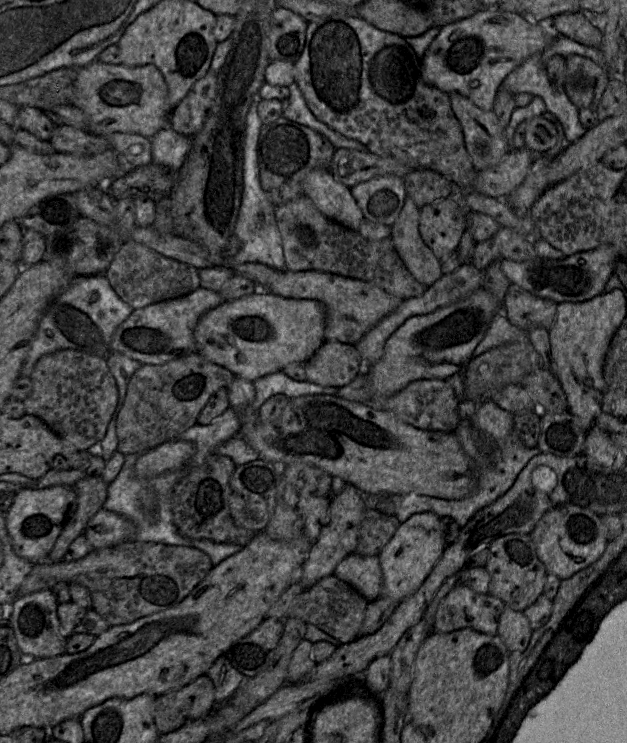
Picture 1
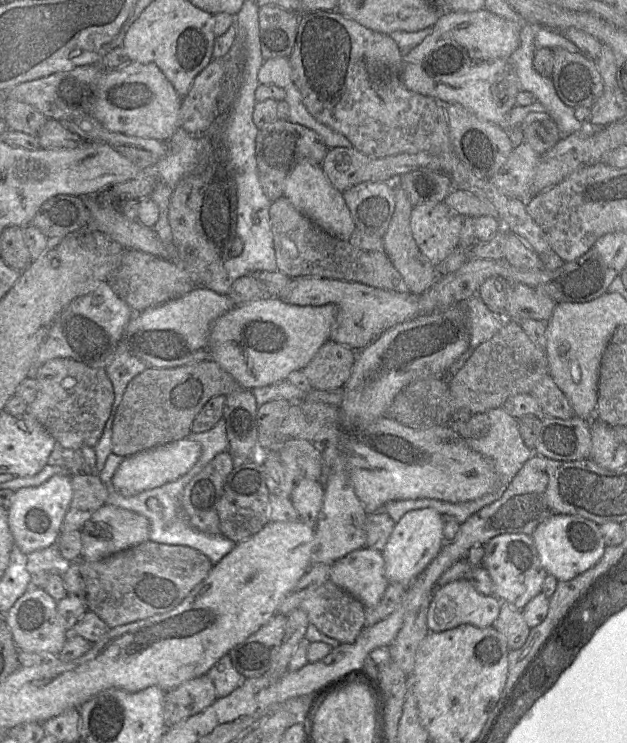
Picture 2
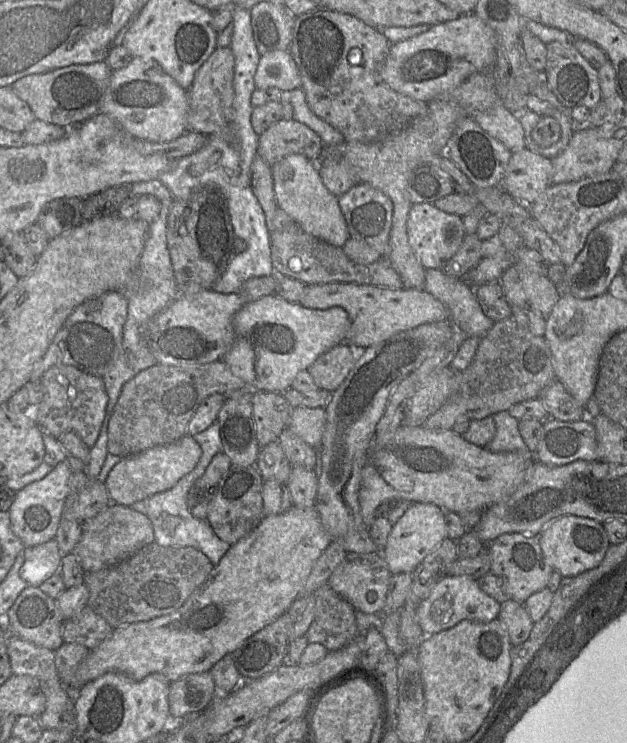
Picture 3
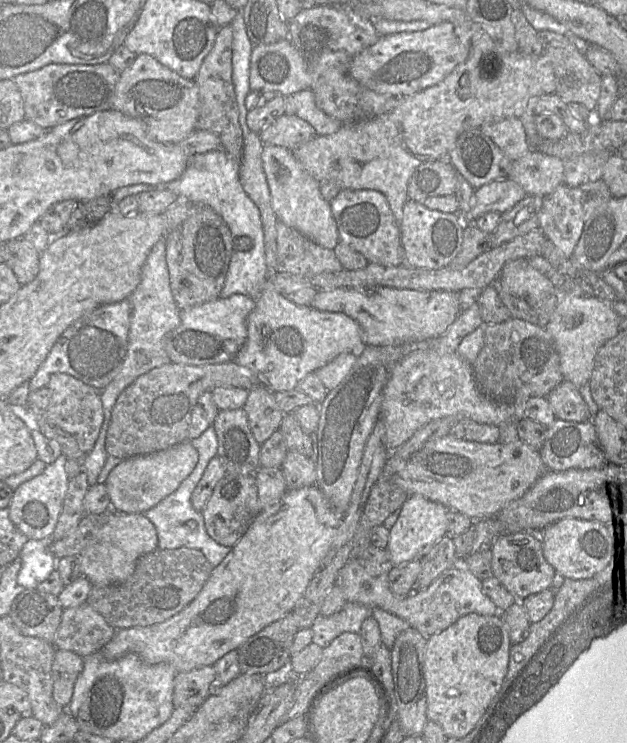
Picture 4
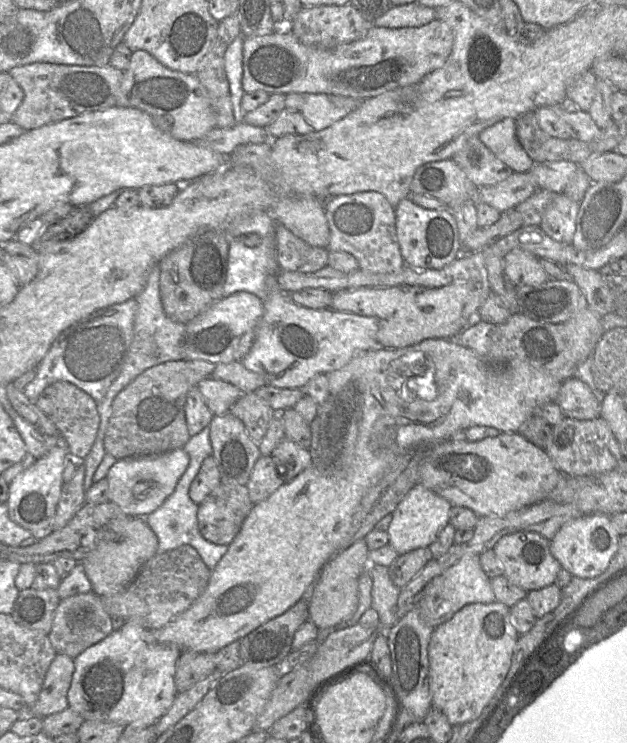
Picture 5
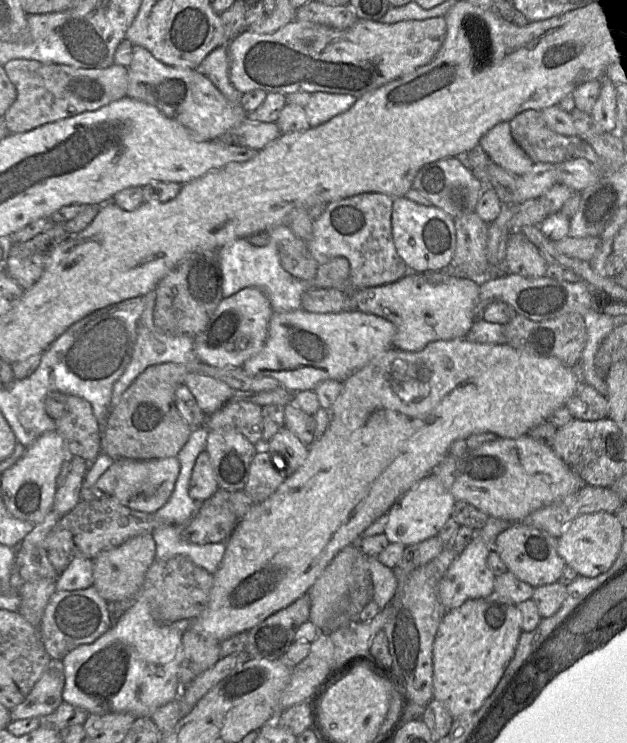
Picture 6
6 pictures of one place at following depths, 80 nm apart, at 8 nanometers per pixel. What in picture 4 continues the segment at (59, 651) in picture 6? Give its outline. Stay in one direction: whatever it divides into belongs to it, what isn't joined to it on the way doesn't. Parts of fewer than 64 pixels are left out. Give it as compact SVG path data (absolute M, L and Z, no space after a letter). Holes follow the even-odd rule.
M84 602L63 610L54 645L57 650L68 650L84 658L100 651L115 632L101 614Z

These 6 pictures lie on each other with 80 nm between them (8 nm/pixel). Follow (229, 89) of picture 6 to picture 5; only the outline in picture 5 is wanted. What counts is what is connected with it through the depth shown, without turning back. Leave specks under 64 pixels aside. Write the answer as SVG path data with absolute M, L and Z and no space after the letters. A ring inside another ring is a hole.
M244 35L235 38L228 46L225 55L225 72L229 82L231 103L236 122L244 121L245 112L242 109L241 100L244 95L242 89L243 75L243 42Z

